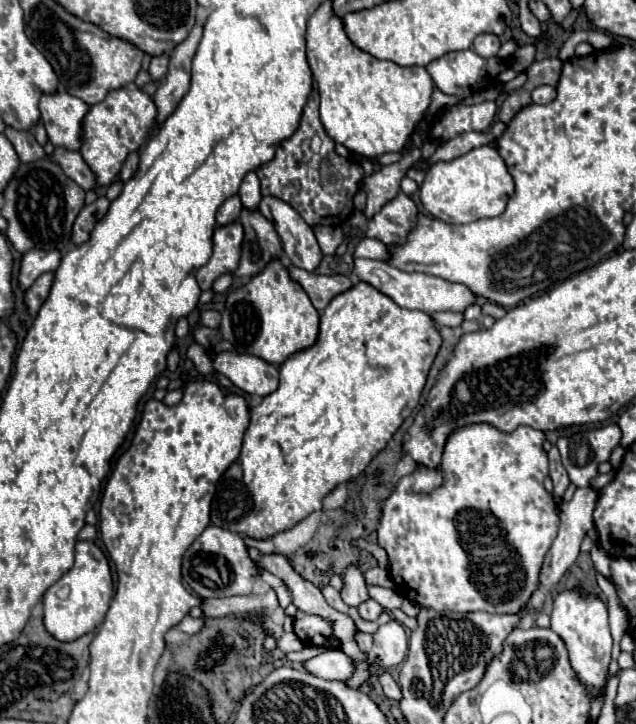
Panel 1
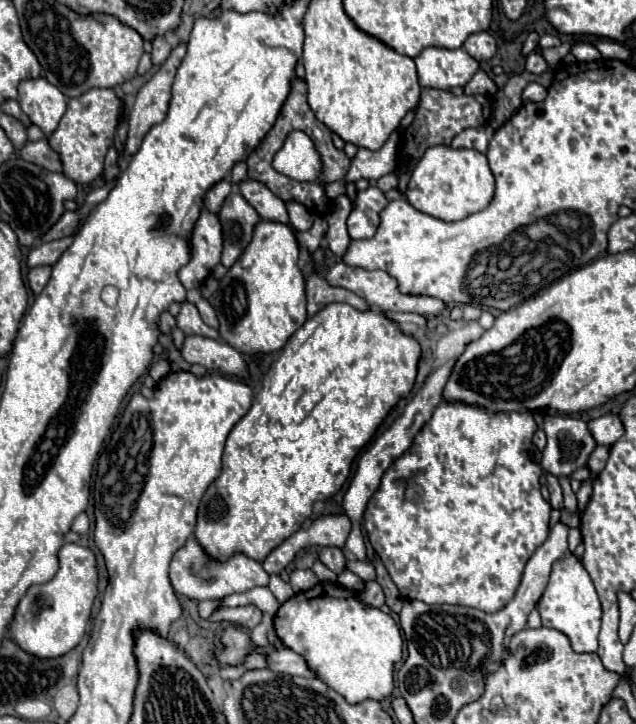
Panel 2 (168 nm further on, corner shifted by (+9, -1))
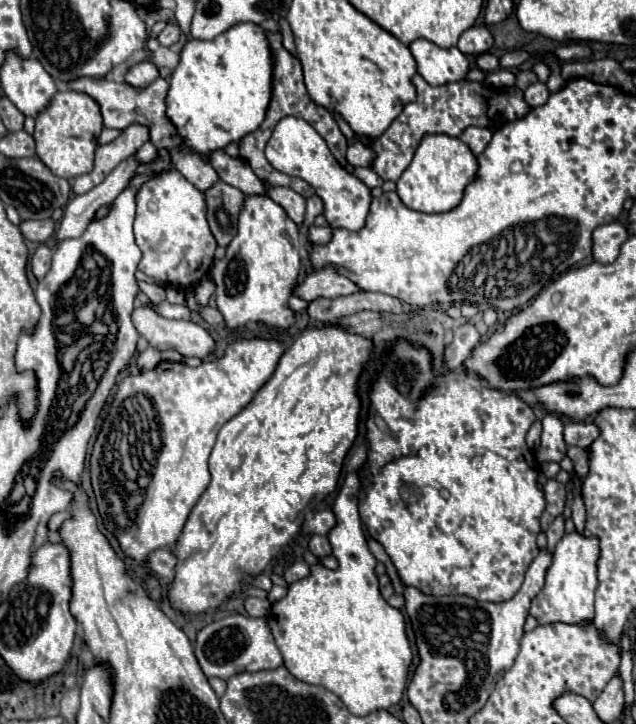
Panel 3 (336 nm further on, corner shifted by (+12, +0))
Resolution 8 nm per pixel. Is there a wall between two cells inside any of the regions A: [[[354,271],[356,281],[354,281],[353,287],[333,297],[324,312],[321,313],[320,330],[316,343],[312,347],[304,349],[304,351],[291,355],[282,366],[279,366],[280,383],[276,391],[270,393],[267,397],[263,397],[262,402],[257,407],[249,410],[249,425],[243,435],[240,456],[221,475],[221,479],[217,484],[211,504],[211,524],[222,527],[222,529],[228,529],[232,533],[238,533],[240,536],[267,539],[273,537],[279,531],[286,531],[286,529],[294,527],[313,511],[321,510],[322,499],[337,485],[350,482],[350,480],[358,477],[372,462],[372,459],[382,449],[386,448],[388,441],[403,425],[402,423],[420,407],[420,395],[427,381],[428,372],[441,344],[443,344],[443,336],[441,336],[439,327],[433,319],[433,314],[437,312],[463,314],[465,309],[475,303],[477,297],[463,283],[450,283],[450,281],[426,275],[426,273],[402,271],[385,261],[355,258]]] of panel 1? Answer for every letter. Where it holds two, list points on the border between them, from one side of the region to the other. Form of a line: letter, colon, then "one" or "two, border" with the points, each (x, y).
A: two, border (356, 281), (369, 282), (398, 305), (423, 310), (432, 316)

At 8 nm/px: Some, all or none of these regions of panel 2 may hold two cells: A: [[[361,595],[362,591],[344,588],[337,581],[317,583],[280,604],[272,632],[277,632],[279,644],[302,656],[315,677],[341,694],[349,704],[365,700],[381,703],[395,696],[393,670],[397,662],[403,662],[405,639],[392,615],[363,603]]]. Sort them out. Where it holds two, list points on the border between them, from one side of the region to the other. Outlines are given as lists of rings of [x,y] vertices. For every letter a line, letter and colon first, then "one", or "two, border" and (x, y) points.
A: one

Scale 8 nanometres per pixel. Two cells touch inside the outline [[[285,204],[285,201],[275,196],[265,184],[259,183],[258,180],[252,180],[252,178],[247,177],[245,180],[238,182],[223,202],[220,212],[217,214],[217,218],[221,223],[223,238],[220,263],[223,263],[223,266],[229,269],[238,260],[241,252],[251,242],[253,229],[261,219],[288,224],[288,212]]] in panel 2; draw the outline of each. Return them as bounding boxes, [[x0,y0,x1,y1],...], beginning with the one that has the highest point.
[[235,177,288,224],[217,188,261,268]]

